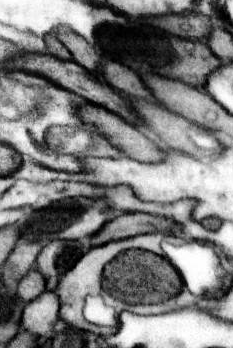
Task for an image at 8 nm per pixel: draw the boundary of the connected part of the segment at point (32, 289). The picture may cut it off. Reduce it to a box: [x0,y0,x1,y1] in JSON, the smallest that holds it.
[16,270,46,302]

